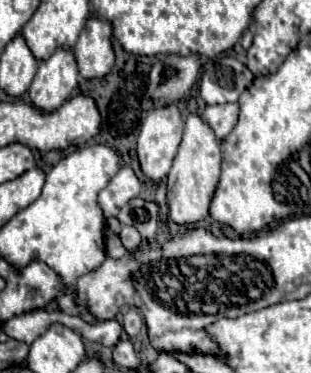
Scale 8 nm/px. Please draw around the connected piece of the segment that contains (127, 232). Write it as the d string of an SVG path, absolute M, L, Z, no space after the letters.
M123 225L119 237L121 237L121 241L123 241L123 245L125 245L127 251L135 251L139 247L139 243L141 243L139 231L135 227L131 227L131 225Z

